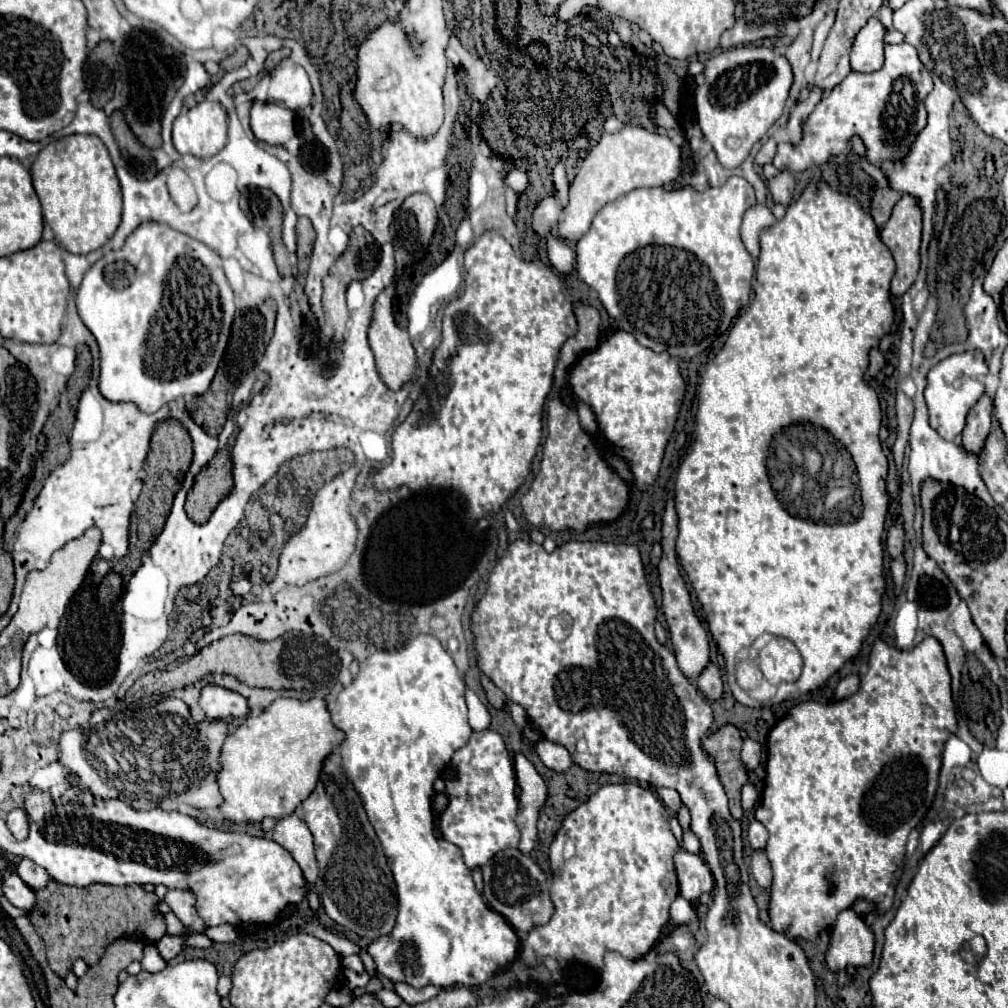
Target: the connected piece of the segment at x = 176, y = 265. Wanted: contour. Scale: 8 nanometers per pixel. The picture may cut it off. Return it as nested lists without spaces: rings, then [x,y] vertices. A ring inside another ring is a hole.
[[[158,222],[138,226],[122,250],[108,252],[86,272],[76,306],[100,346],[100,392],[112,402],[134,402],[148,414],[176,398],[200,396],[210,388],[236,314],[234,292],[224,276],[220,256],[206,244]]]

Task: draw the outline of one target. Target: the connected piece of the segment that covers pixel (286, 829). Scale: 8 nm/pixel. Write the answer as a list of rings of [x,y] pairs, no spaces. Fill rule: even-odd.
[[[296,814],[280,818],[272,830],[272,840],[290,852],[290,856],[302,868],[306,882],[312,886],[318,878],[318,864],[314,856],[314,838],[306,822]]]

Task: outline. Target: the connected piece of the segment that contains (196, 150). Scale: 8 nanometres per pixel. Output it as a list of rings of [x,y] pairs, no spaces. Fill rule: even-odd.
[[[204,100],[198,106],[184,110],[174,120],[172,140],[180,154],[210,158],[226,146],[228,114],[218,102]]]

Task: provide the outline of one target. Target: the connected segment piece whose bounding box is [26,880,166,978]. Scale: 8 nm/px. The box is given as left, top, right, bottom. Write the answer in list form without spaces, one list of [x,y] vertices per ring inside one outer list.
[[[50,880],[46,888],[36,890],[36,904],[26,914],[36,930],[36,934],[46,944],[48,964],[50,968],[64,978],[74,960],[82,958],[88,966],[98,964],[110,940],[144,932],[148,942],[158,942],[164,930],[164,916],[154,908],[158,902],[156,894],[146,892],[142,886],[108,886],[108,884],[92,884],[86,888],[64,886],[56,880]]]

